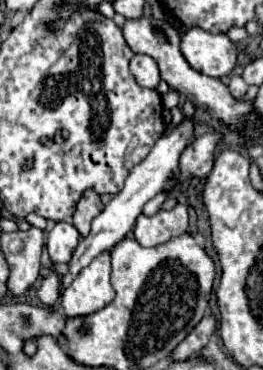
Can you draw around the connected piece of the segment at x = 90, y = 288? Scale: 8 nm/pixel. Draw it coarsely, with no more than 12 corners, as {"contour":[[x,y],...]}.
{"contour":[[110,251],[62,291],[66,317],[90,315],[114,299]]}

